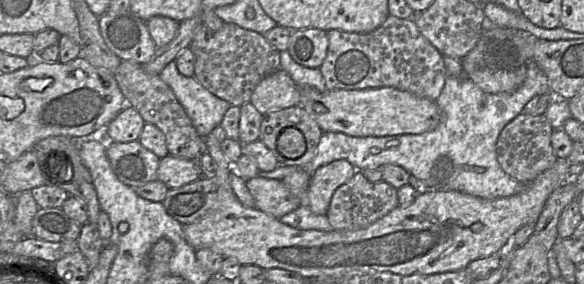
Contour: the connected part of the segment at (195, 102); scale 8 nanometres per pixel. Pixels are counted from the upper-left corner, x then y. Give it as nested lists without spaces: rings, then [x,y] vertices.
[[[175,60],[169,62],[159,76],[172,89],[201,137],[208,136],[220,125],[231,106],[229,102],[212,94],[194,76],[182,75]]]

